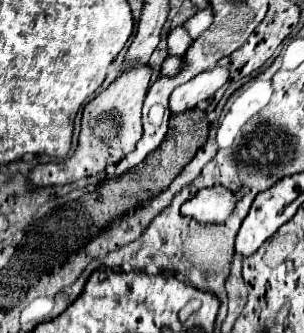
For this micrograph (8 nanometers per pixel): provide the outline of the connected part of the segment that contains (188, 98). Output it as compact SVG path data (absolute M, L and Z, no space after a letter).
M211 67L191 81L179 85L169 99L169 109L173 113L183 113L187 109L193 109L199 101L207 101L219 87L223 87L229 81L229 71L225 67Z

